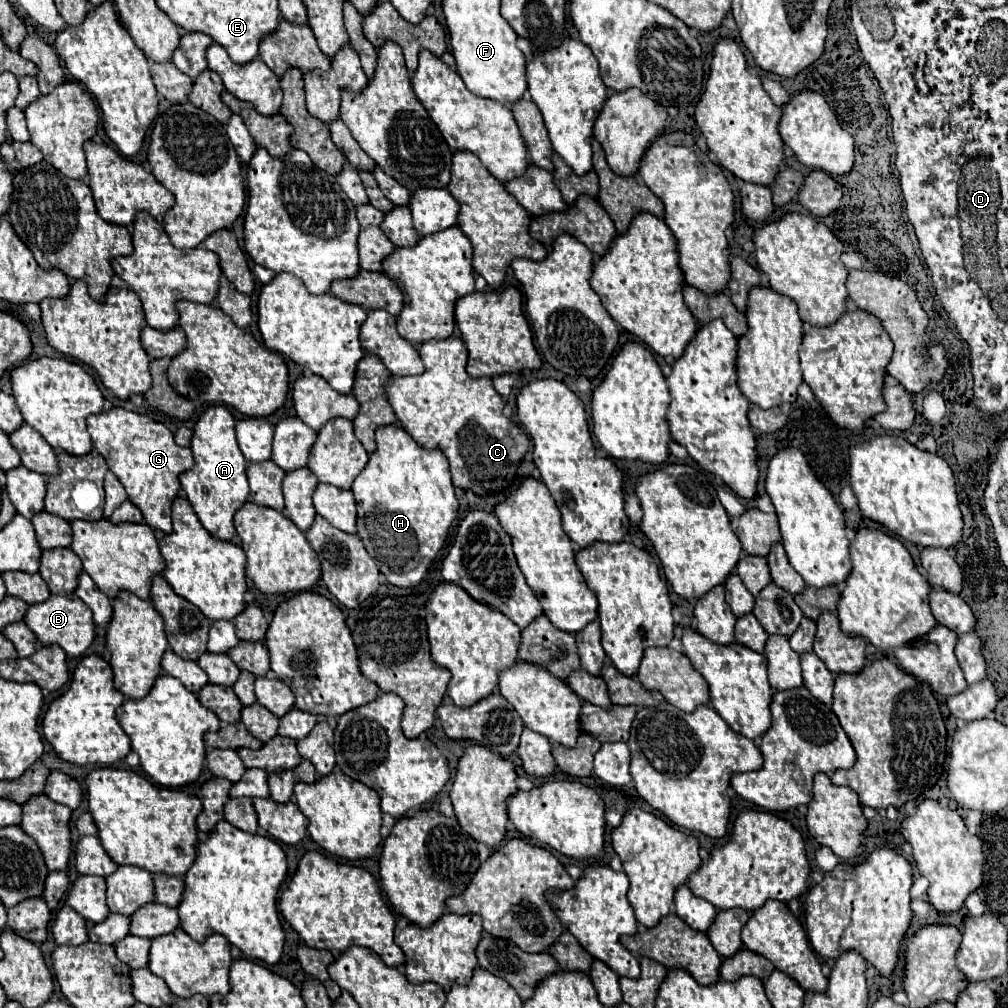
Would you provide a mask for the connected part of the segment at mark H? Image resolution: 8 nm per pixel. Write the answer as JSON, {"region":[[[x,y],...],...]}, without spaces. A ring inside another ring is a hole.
{"region":[[[388,424],[376,430],[376,450],[370,454],[368,466],[352,482],[352,492],[358,506],[358,538],[364,542],[368,554],[378,564],[380,572],[390,584],[416,586],[428,572],[432,560],[446,542],[448,528],[452,526],[458,510],[458,498],[450,480],[448,458],[440,450],[420,446],[402,426]]]}

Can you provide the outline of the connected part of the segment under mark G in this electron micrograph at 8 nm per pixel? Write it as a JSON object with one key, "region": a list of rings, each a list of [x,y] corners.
{"region":[[[120,406],[92,414],[86,422],[94,448],[106,458],[110,470],[124,484],[128,498],[142,510],[146,524],[168,534],[168,530],[172,530],[170,506],[180,490],[178,476],[194,466],[190,448],[178,446],[174,434],[162,422]]]}

